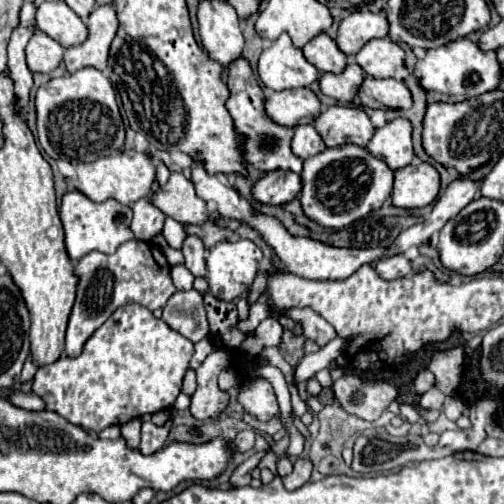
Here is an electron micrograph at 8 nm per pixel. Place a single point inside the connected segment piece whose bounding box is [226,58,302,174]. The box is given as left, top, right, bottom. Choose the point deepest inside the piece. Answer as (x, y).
(267, 146)

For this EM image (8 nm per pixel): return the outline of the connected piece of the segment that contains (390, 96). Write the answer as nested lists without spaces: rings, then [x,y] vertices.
[[[366,76],[358,98],[362,106],[382,110],[408,110],[412,106],[412,94],[404,82],[394,78],[372,78]]]

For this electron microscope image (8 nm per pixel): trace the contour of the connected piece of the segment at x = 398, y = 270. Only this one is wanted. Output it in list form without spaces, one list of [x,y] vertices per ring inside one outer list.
[[[390,254],[390,256],[384,256],[378,260],[376,272],[384,280],[396,280],[396,278],[410,274],[412,268],[410,268],[410,260],[404,254]]]

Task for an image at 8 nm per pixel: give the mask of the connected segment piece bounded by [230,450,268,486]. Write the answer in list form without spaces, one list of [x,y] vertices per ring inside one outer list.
[[[262,450],[262,452],[256,452],[256,454],[252,454],[248,460],[244,460],[238,468],[236,468],[236,472],[232,474],[232,478],[230,478],[230,482],[234,484],[234,486],[248,486],[250,484],[250,472],[254,470],[254,468],[258,468],[258,464],[260,464],[260,460],[266,456],[266,452],[268,450]]]

